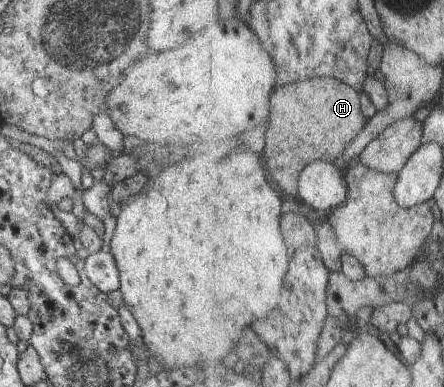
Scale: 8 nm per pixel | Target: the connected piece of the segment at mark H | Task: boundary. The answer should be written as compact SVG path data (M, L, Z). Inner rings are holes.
M328 77L278 87L272 99L276 111L268 131L268 157L264 154L264 158L273 179L287 193L300 198L301 175L308 165L318 160L337 163L366 129L370 118L363 109L363 95L364 90L358 91L344 81Z

